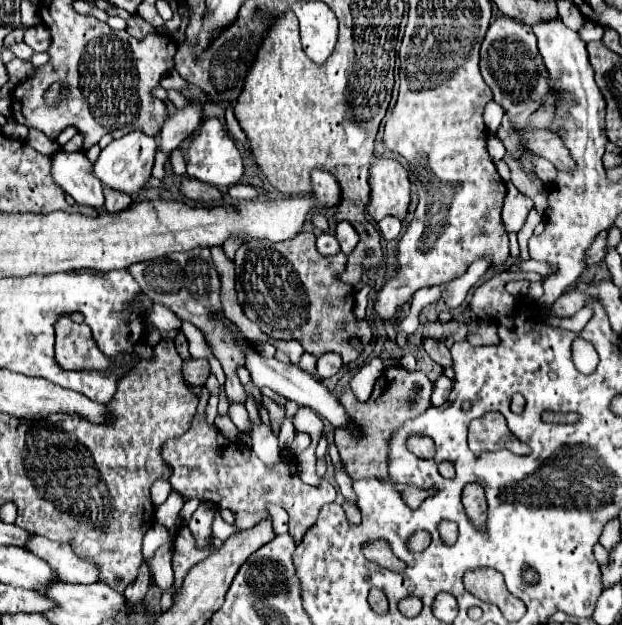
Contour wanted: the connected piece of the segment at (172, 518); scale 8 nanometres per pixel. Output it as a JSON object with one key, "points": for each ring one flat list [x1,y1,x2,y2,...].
{"points":[[170,491,168,499,156,507,156,521,168,529,172,529,176,523,178,523,178,517,180,517,180,509,184,505,184,497,178,493,178,491]]}

